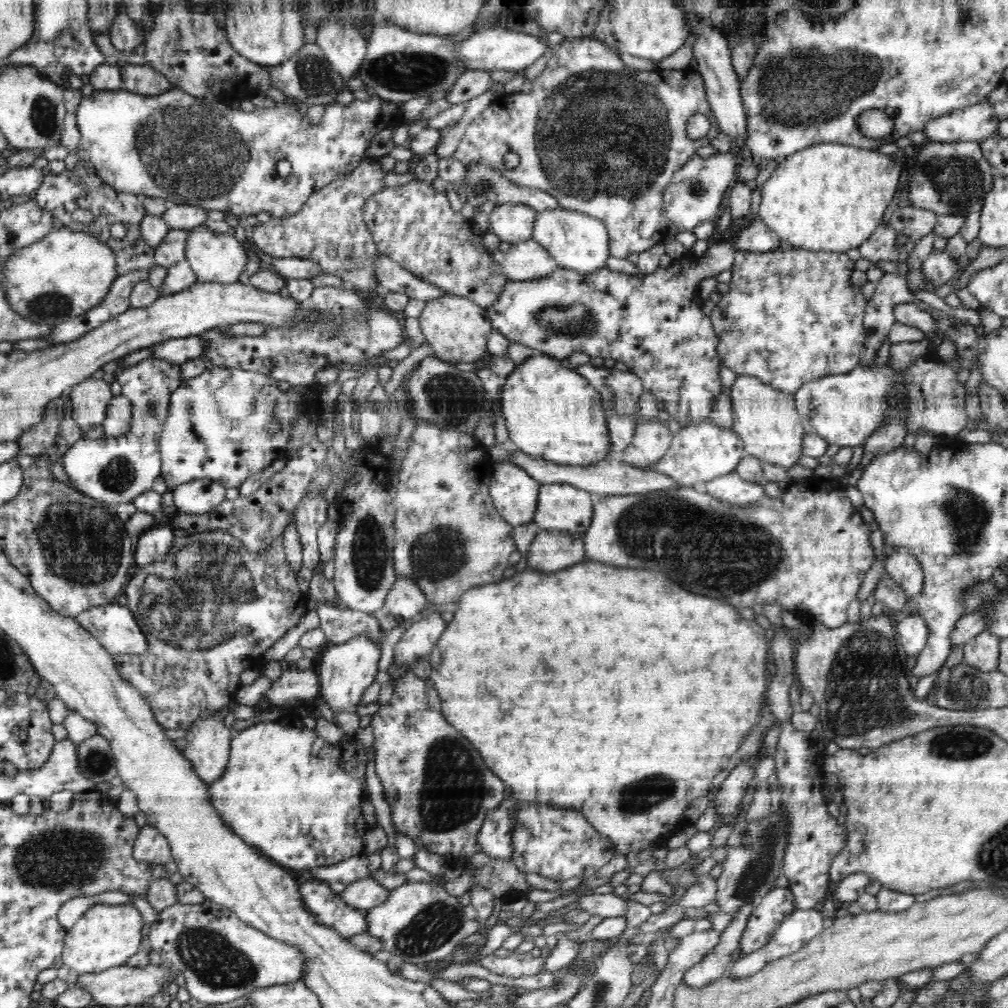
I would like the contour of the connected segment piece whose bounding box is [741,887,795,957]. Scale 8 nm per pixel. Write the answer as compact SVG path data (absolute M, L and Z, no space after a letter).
M774 888L752 910L741 936L741 957L761 950L770 942L774 930L793 911L794 895L786 888Z

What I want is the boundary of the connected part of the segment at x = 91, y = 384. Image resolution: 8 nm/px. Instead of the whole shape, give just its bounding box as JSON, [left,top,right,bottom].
[68,378,115,432]

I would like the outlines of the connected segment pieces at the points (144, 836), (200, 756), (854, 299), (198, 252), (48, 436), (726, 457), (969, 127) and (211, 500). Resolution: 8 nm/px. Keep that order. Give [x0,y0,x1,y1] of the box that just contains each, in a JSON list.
[[133,825,175,866],[183,700,238,785],[710,248,867,394],[185,225,246,284],[17,397,65,458],[650,420,745,487],[923,100,998,142],[173,479,226,514]]

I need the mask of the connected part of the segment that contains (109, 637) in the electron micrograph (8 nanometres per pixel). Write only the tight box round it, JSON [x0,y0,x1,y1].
[75,601,147,655]

